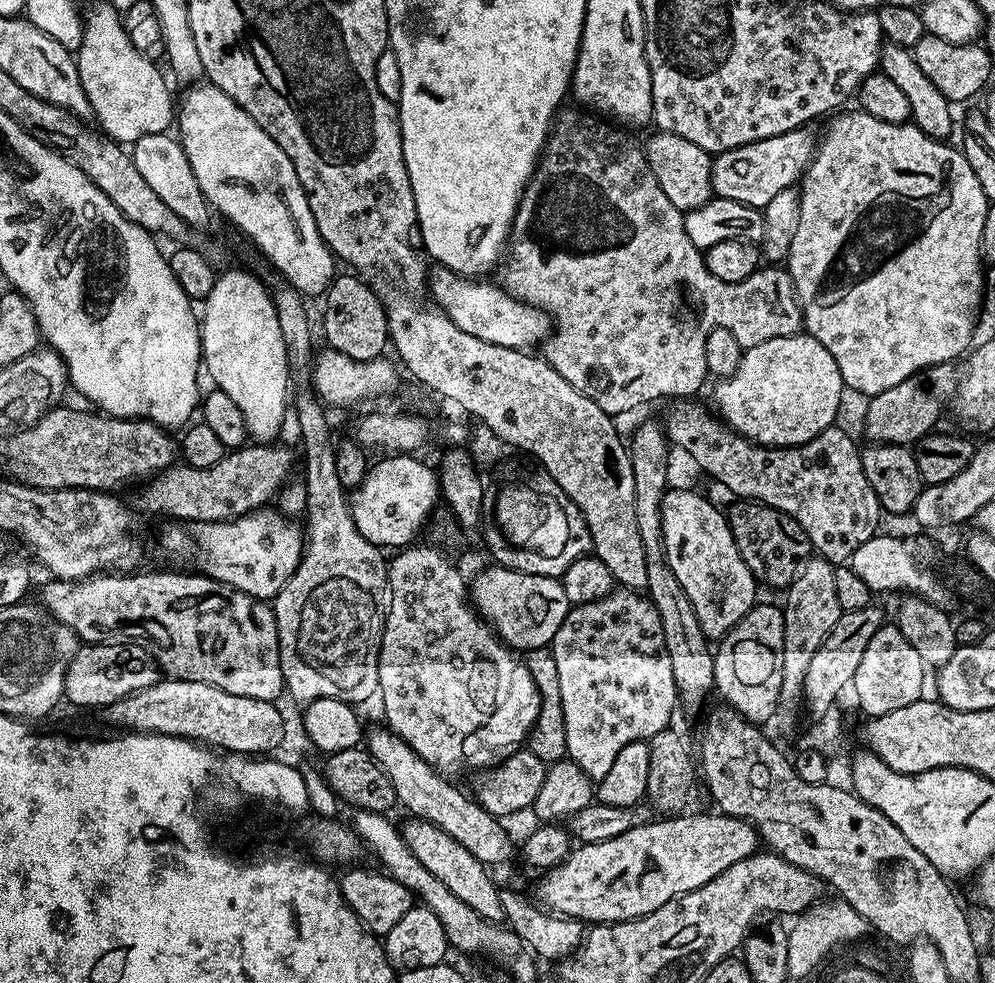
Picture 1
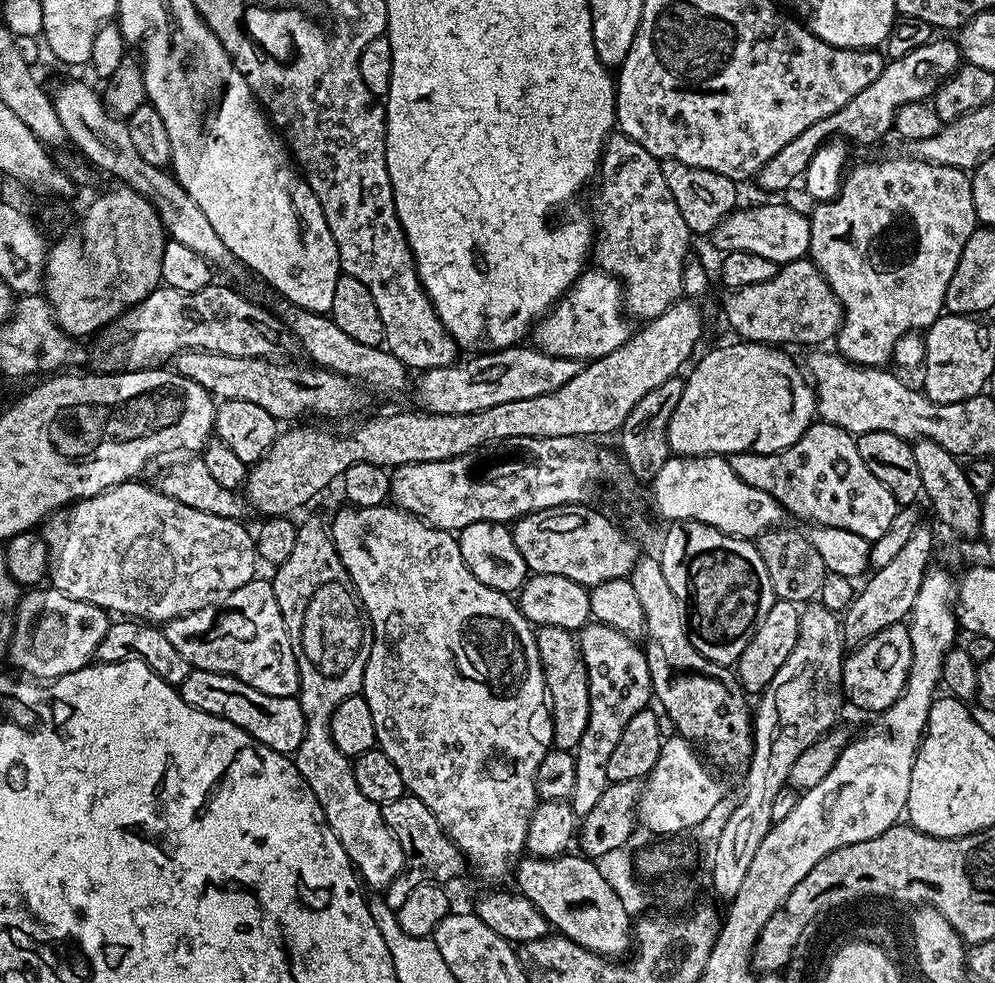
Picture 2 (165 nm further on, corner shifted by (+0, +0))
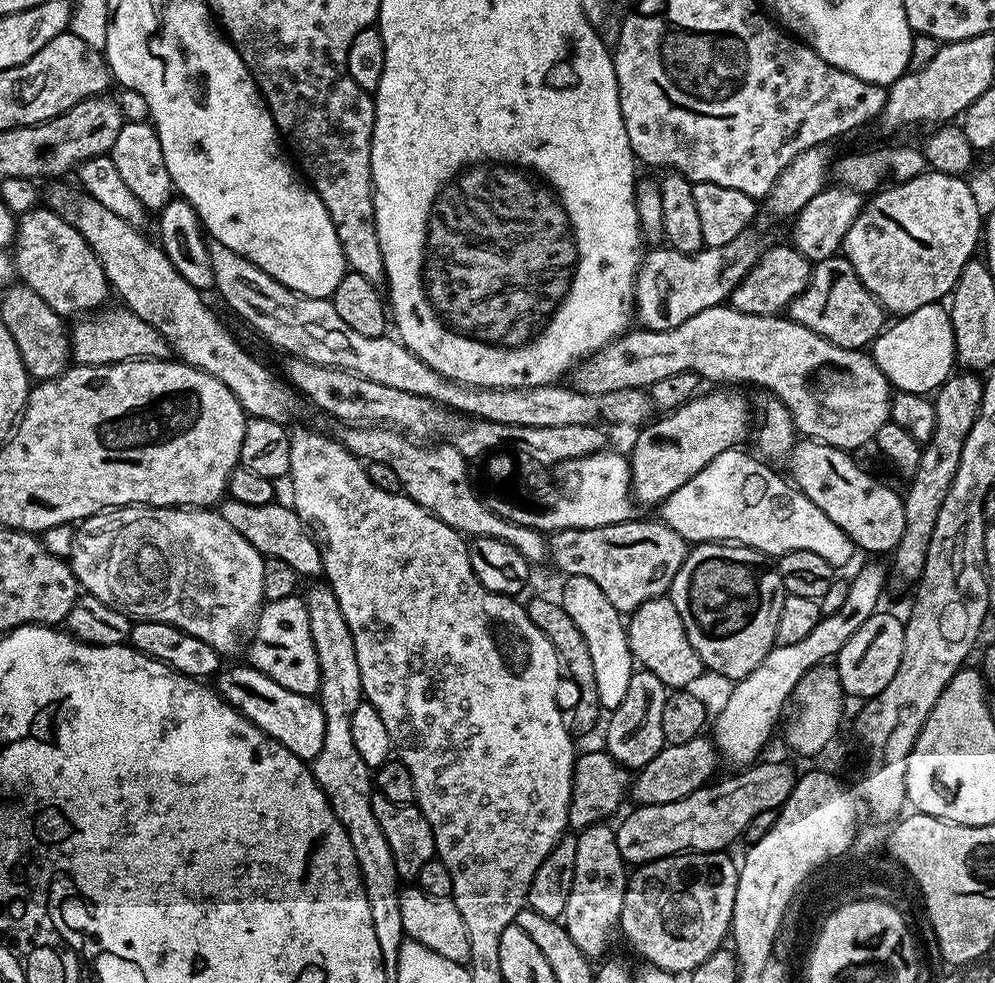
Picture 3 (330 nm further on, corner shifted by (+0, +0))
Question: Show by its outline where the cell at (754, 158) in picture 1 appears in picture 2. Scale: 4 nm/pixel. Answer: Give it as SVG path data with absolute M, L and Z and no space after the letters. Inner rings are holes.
M933 38L928 44L918 49L914 49L904 57L889 59L884 65L882 74L866 86L866 90L861 90L859 94L854 94L842 110L830 114L830 118L822 118L822 122L814 122L810 130L802 130L794 142L782 146L766 166L758 174L758 181L768 192L783 193L784 189L791 188L795 180L803 177L810 160L815 152L833 138L843 138L845 141L856 144L876 144L887 132L893 131L892 123L896 117L896 111L906 102L918 102L928 100L936 95L937 88L943 84L945 78L952 75L962 63L960 45L955 39L939 40Z

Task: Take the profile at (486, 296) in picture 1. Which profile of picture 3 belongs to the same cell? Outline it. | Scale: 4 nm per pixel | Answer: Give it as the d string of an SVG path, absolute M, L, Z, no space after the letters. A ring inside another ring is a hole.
M746 231L734 242L730 242L721 248L703 247L696 253L679 253L669 246L656 248L652 253L645 255L640 261L640 270L636 274L636 302L634 316L641 320L644 328L655 332L662 330L674 330L674 326L682 326L686 318L694 318L702 310L712 308L715 304L725 303L732 295L732 289L742 278L756 265L756 259L762 251L762 243L753 231Z

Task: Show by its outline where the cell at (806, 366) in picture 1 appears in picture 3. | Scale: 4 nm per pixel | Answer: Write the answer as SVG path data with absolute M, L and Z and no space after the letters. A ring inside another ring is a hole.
M705 391L703 394L697 394L680 408L661 415L657 424L648 422L635 433L637 434L636 441L632 444L632 452L630 451L632 470L630 492L637 505L653 504L653 506L659 506L663 504L667 496L674 494L674 490L678 490L678 486L686 486L686 482L690 482L690 478L694 478L694 474L698 474L698 470L705 468L711 460L718 458L718 454L743 445L743 440L749 439L747 402L736 393L739 391L720 391L724 392L706 393L707 391Z

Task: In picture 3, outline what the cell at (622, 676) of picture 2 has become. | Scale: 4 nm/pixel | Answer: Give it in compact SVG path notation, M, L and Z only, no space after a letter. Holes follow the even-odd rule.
M601 822L579 829L574 850L574 882L570 886L570 898L564 907L562 923L582 954L590 958L603 957L612 935L617 935L629 875L618 850L616 829L611 823Z

